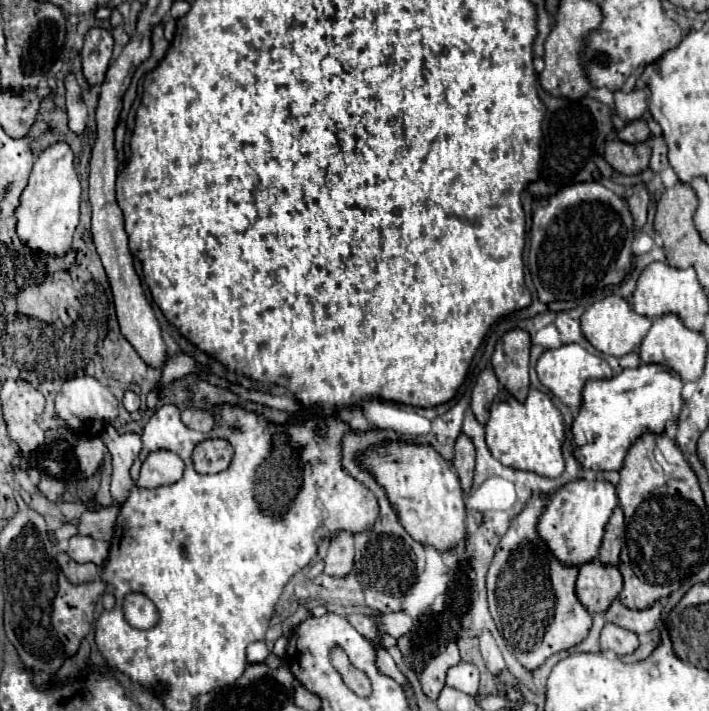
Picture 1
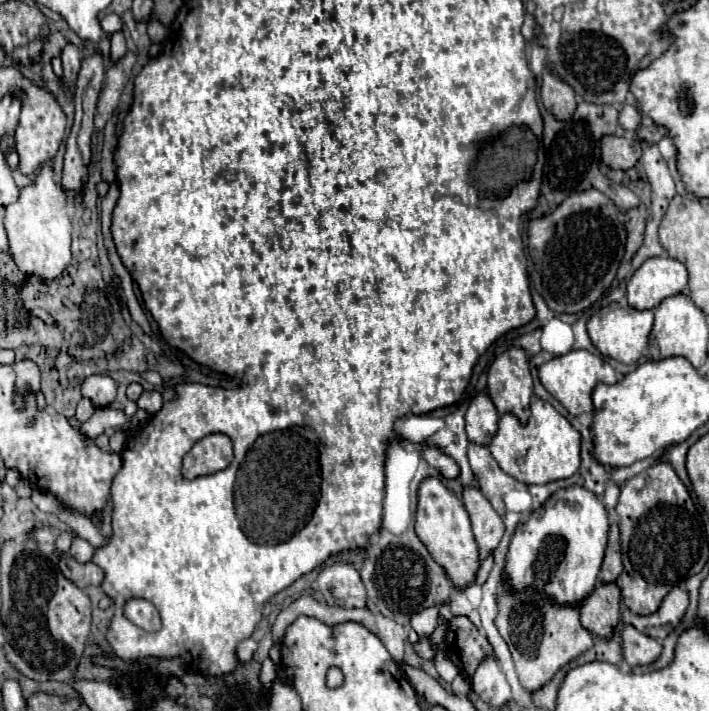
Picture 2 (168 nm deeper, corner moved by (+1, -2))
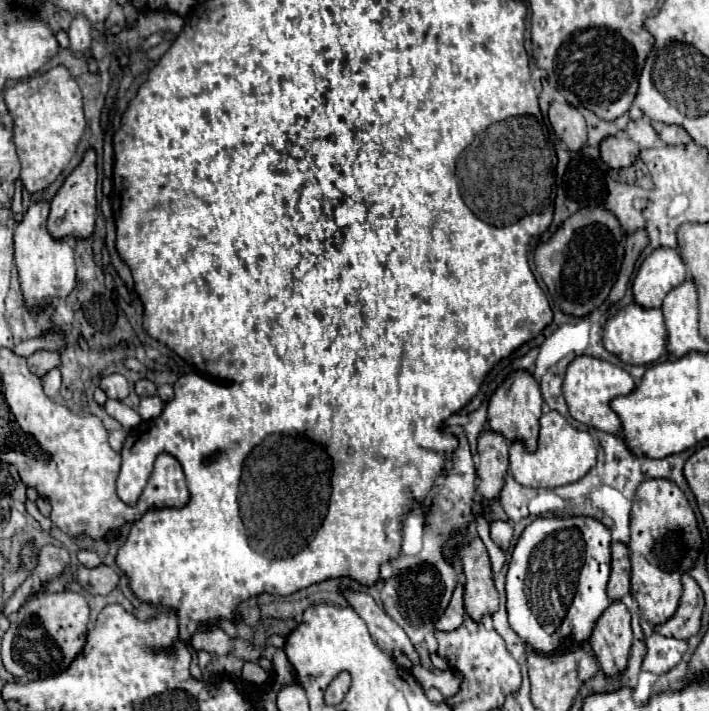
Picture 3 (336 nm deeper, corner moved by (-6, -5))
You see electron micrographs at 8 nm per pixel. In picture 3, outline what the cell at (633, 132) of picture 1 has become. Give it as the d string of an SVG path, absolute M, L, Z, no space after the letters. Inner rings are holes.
M669 125L669 127L663 127L663 131L659 133L661 139L669 145L681 145L681 143L689 143L689 135L683 127L677 127L677 125Z

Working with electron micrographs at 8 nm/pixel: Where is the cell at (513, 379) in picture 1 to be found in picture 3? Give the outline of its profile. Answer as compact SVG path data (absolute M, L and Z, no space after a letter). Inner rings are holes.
M515 371L511 377L505 379L505 383L495 391L495 395L489 401L489 415L487 425L489 431L501 433L509 443L521 441L527 451L537 449L537 435L539 435L539 417L541 417L543 397L539 383L527 373L527 371Z

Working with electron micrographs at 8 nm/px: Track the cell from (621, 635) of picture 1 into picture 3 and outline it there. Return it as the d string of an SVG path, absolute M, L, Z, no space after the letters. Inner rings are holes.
M653 633L647 637L647 657L643 659L641 669L663 675L681 661L685 651L687 651L685 639L663 637L659 633Z

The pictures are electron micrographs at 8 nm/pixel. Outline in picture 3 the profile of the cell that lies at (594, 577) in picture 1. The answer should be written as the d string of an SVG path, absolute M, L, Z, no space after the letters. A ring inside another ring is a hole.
M613 601L599 617L589 639L599 669L607 679L613 679L625 671L631 643L631 615L621 601Z

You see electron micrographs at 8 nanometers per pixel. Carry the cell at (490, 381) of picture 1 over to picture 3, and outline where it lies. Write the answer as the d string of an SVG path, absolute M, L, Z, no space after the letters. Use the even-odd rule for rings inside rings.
M483 431L479 437L479 465L477 465L477 493L481 503L491 503L499 499L503 481L509 475L509 443L503 435L493 431Z

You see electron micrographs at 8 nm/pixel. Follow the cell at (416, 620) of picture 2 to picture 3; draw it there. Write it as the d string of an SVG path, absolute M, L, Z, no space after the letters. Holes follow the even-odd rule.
M459 583L455 587L455 591L453 591L453 597L451 597L451 603L449 603L447 611L443 613L443 617L435 625L437 631L453 631L453 629L457 629L463 623L463 619L465 619L463 591L465 591L465 587L463 587L463 583Z

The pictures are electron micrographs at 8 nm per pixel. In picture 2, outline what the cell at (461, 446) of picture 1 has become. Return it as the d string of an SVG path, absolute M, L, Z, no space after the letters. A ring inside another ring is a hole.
M464 486L462 502L472 520L472 532L480 548L480 560L486 560L492 554L492 550L498 546L498 542L502 540L504 522L478 488Z

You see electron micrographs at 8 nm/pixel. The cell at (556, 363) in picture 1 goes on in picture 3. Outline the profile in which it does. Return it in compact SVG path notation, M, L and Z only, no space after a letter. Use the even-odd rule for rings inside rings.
M589 355L575 357L569 363L565 381L563 381L563 393L565 393L565 401L569 405L571 417L577 419L579 423L585 423L589 427L595 427L595 429L611 433L611 435L621 431L621 421L609 403L619 395L631 393L633 389L635 389L635 381L625 369L621 369L609 361L589 357Z

